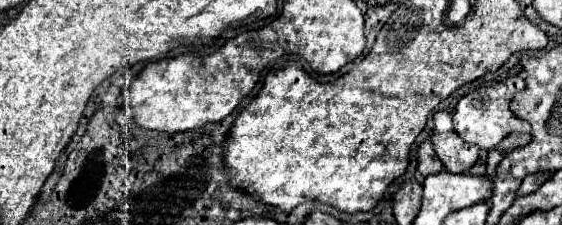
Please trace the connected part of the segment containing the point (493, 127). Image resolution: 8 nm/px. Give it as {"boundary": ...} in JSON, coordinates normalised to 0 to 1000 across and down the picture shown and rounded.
{"boundary":[[[909,338],[895,364],[884,364],[884,373],[874,373],[874,382],[856,382],[842,409],[835,409],[831,427],[824,427],[810,480],[810,516],[806,516],[806,542],[810,542],[810,587],[817,587],[817,604],[835,631],[835,640],[849,640],[856,667],[877,667],[881,649],[888,649],[888,631],[913,596],[913,587],[945,587],[945,560],[927,533],[927,524],[916,524],[909,498],[906,498],[906,453],[913,436],[913,418],[920,400],[927,400],[934,382],[931,347],[923,338]]]}

